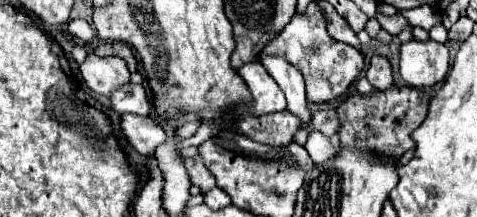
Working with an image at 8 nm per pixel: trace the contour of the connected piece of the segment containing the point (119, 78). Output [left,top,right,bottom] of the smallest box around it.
[80,54,130,96]

